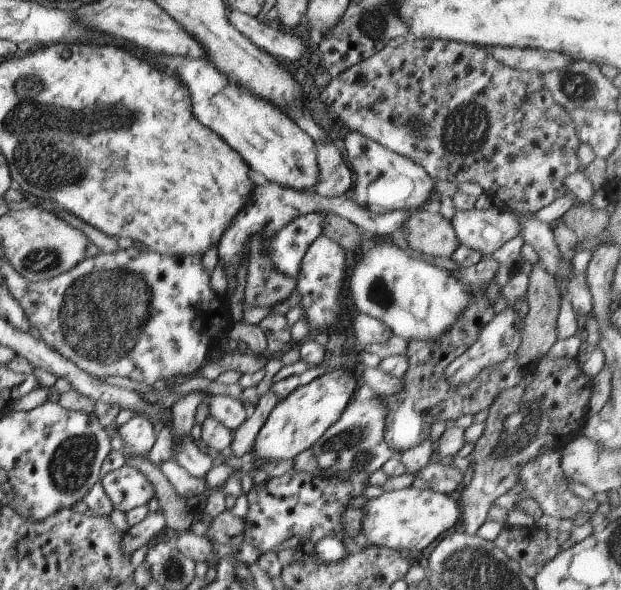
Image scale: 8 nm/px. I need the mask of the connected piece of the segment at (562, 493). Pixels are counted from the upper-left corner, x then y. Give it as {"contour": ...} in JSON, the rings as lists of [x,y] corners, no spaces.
{"contour":[[[548,450],[542,455],[538,455],[534,461],[526,463],[520,467],[518,471],[518,483],[530,493],[530,497],[538,503],[542,514],[554,519],[574,519],[578,513],[594,513],[598,507],[598,503],[592,498],[590,500],[581,500],[572,493],[572,489],[568,487],[567,479],[560,469],[559,451]]]}

